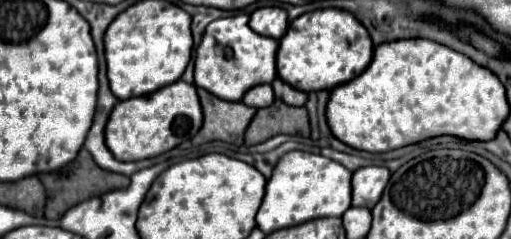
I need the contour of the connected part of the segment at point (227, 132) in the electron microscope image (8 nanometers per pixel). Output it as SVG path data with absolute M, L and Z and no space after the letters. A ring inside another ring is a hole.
M198 89L198 97L204 109L204 125L196 135L196 141L226 141L242 145L244 131L256 115L256 109L244 103L222 101L204 89Z

